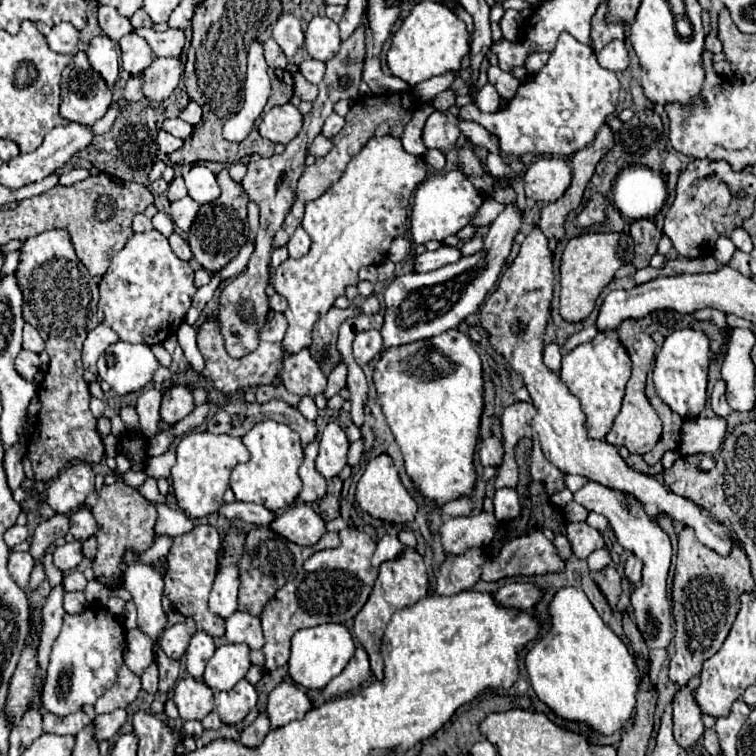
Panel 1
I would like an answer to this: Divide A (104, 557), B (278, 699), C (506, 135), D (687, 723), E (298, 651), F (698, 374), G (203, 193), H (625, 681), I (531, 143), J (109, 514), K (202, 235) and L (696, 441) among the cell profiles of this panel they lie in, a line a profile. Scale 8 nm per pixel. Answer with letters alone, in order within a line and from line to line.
A J
B
C I
D
E
F
G
H
K
L

